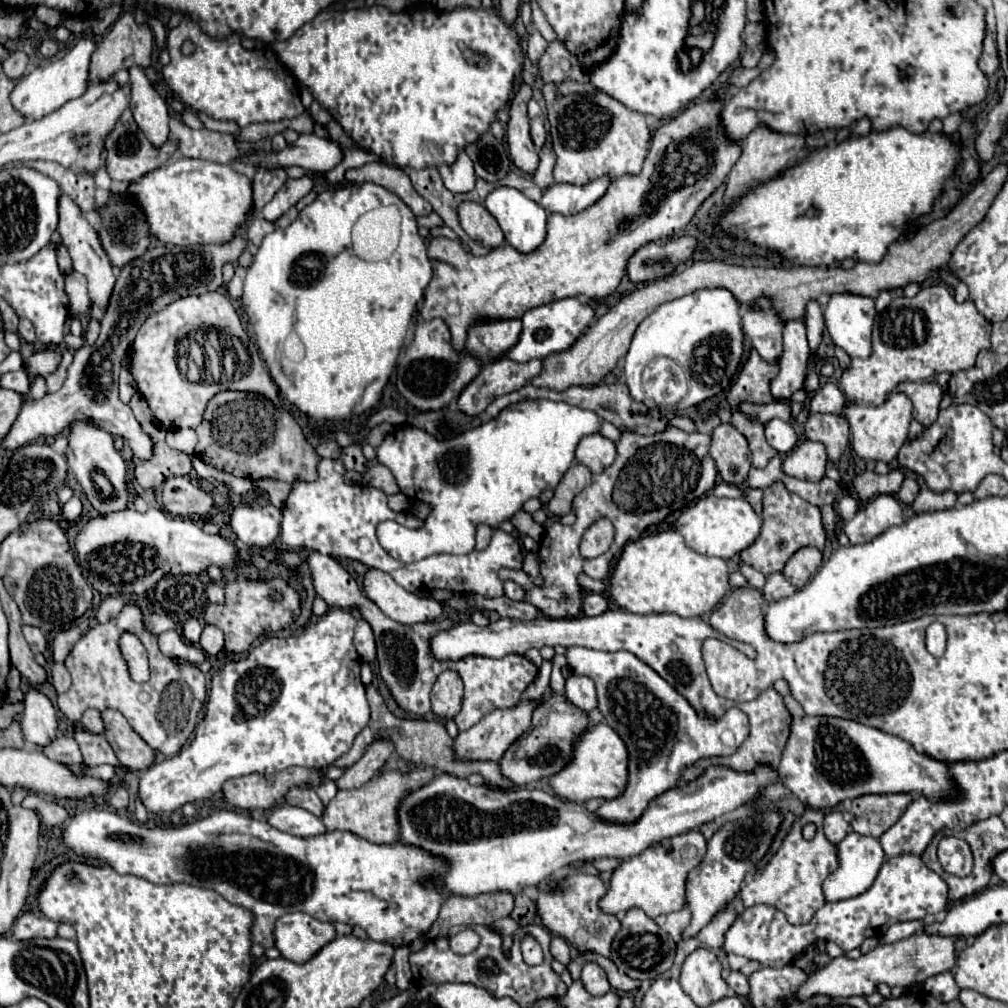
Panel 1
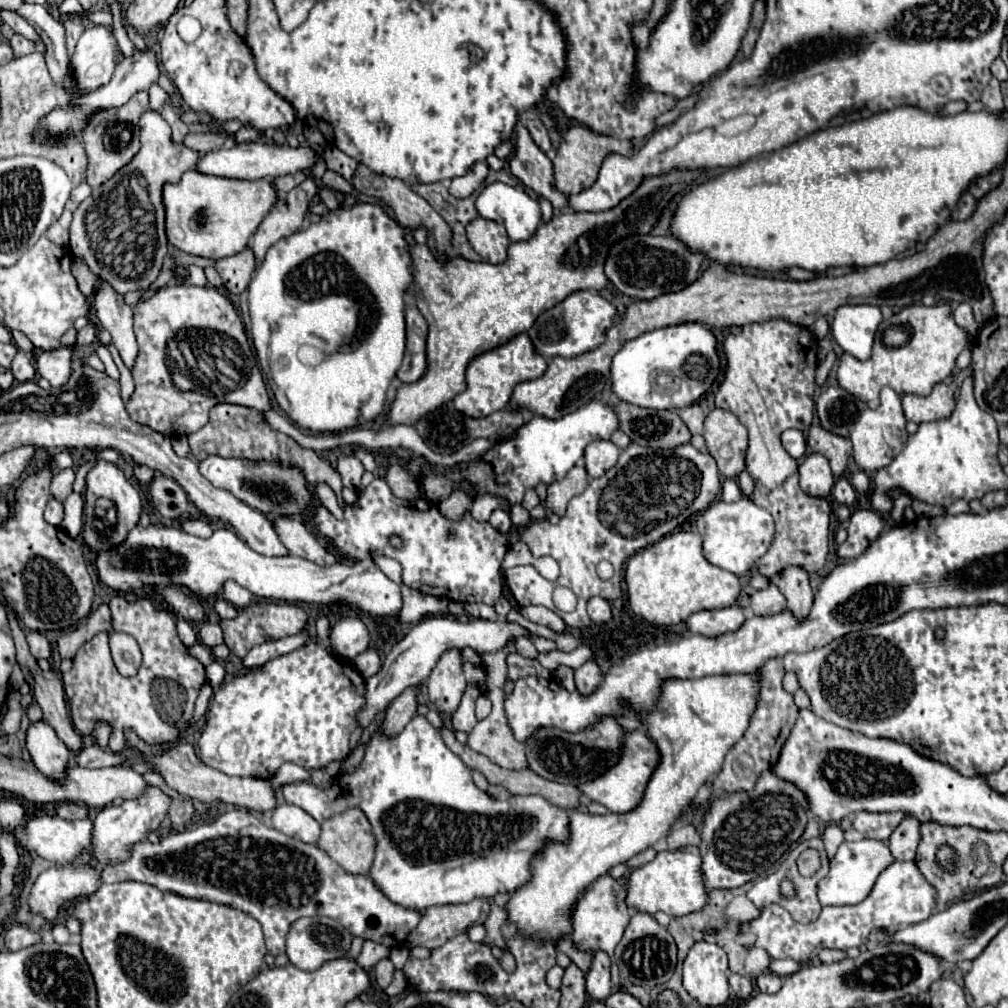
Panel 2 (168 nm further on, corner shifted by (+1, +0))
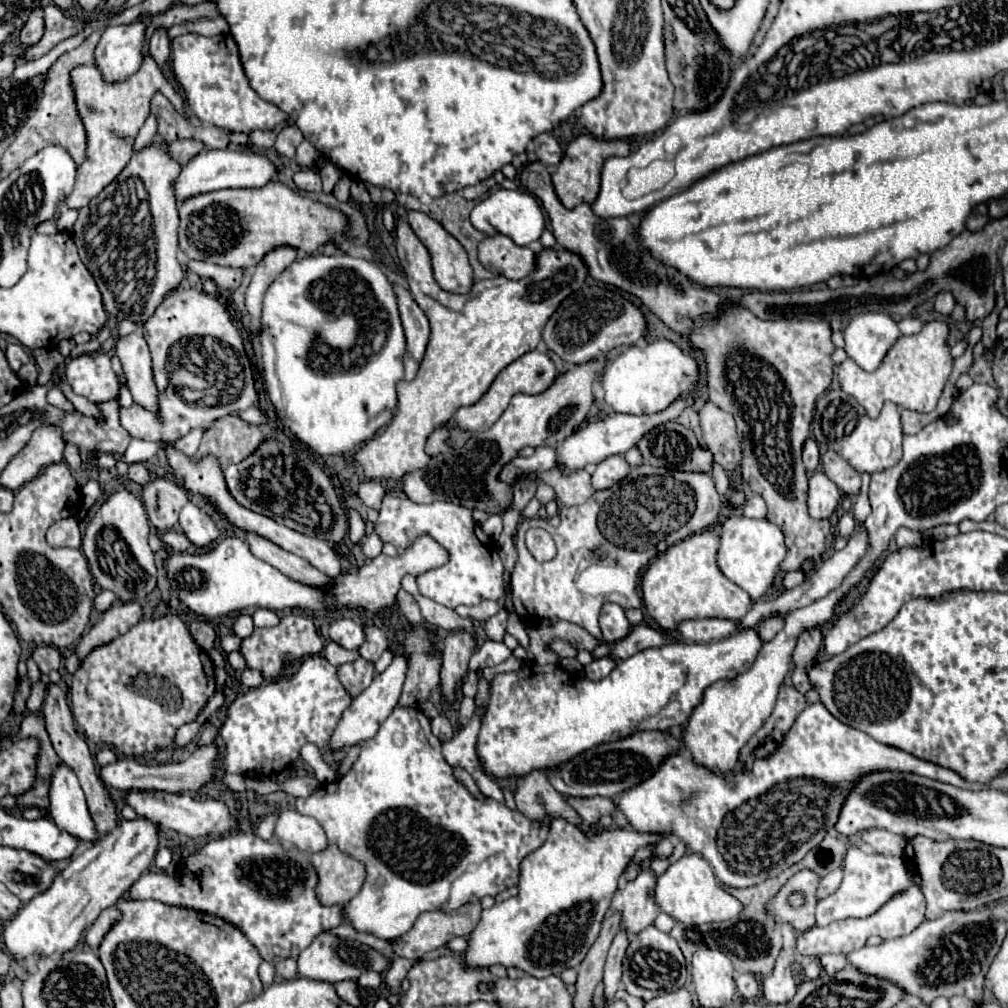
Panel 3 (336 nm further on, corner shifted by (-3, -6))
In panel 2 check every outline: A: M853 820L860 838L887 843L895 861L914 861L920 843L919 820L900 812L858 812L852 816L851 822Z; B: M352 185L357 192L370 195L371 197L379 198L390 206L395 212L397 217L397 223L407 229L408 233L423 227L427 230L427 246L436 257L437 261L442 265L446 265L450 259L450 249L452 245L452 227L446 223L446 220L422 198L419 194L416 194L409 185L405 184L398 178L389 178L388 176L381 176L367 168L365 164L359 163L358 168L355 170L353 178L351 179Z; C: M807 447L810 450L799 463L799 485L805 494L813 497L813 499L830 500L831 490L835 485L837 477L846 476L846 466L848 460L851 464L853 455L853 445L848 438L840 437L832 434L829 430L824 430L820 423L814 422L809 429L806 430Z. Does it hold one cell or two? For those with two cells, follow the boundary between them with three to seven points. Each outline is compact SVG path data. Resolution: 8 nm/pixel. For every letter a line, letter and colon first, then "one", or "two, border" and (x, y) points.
A: two, border (905, 815), (891, 832), (887, 842)
B: one
C: two, border (809, 451), (820, 453), (827, 460), (832, 473), (836, 477)

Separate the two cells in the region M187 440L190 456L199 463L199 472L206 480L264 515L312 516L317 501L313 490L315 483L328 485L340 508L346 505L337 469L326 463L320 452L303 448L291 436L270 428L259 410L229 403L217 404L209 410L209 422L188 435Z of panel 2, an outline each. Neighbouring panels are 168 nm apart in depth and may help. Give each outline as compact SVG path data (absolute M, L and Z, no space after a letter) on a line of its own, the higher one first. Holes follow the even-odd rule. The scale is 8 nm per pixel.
M220 403L209 410L209 422L197 432L188 435L191 457L202 462L208 456L226 458L249 459L251 461L280 461L287 465L298 465L303 470L308 484L324 483L334 492L340 508L345 507L342 499L342 479L337 469L326 463L320 452L303 448L294 438L270 428L261 416L261 411L247 408L247 406Z
M208 456L199 462L199 472L211 484L221 490L227 490L238 500L242 500L251 508L260 510L262 514L274 516L291 516L300 518L301 515L311 515L315 508L313 485L308 484L303 477L303 470L298 465L287 465L280 461L251 461L249 459Z

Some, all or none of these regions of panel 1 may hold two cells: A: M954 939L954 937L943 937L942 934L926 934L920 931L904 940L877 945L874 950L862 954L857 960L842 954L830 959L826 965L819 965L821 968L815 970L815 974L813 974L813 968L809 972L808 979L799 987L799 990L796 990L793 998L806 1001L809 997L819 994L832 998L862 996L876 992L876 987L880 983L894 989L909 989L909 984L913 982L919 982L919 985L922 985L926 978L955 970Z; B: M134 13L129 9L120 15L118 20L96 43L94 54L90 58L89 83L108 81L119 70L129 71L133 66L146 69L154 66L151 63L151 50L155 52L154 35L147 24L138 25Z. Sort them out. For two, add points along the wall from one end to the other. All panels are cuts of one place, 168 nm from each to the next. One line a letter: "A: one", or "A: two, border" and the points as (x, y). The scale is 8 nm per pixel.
A: one
B: one

